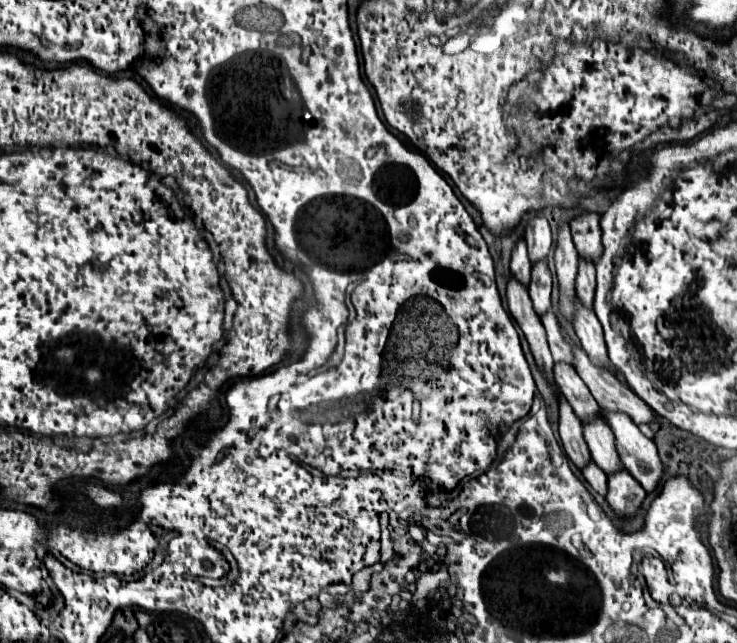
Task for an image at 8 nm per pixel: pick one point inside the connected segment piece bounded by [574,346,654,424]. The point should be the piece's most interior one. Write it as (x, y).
(610, 393)

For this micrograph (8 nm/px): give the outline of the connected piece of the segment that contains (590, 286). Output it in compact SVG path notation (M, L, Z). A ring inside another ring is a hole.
M580 260L578 268L578 278L576 278L576 296L582 298L582 304L592 310L592 300L594 300L594 288L596 288L596 274L594 266L586 260Z

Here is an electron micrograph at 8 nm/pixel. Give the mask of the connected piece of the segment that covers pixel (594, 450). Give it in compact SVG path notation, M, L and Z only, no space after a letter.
M596 418L594 422L590 422L590 426L584 424L584 438L588 442L592 460L598 464L598 468L602 468L608 476L616 474L620 470L624 470L622 460L616 452L616 442L614 442L614 434L612 430L600 420Z

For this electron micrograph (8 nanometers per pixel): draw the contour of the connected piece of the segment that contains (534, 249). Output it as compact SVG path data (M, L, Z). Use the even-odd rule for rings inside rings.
M544 216L532 218L526 226L524 240L526 240L526 246L528 246L530 264L546 262L546 256L548 256L550 246L552 246L552 234L550 234L548 220Z

